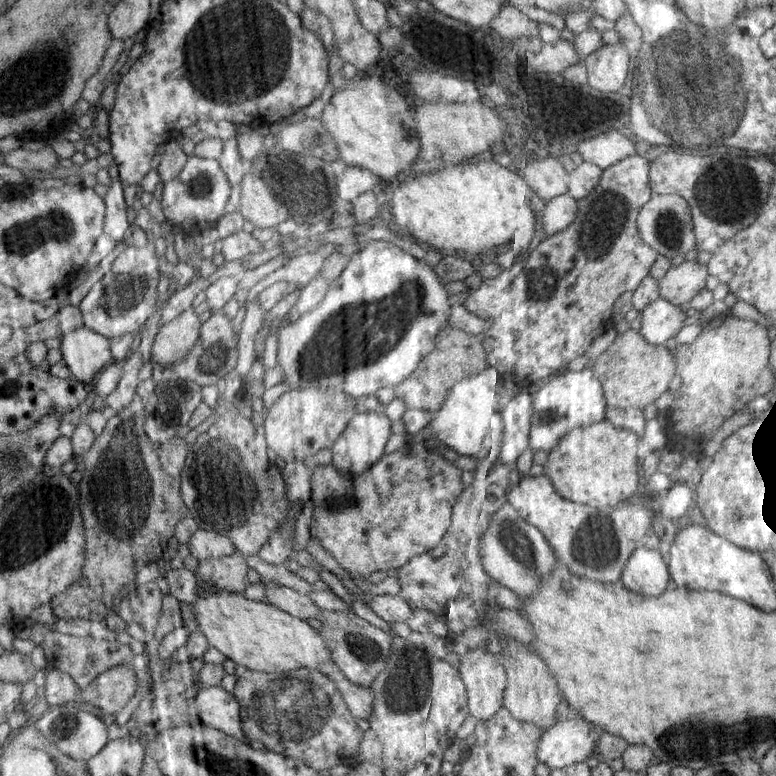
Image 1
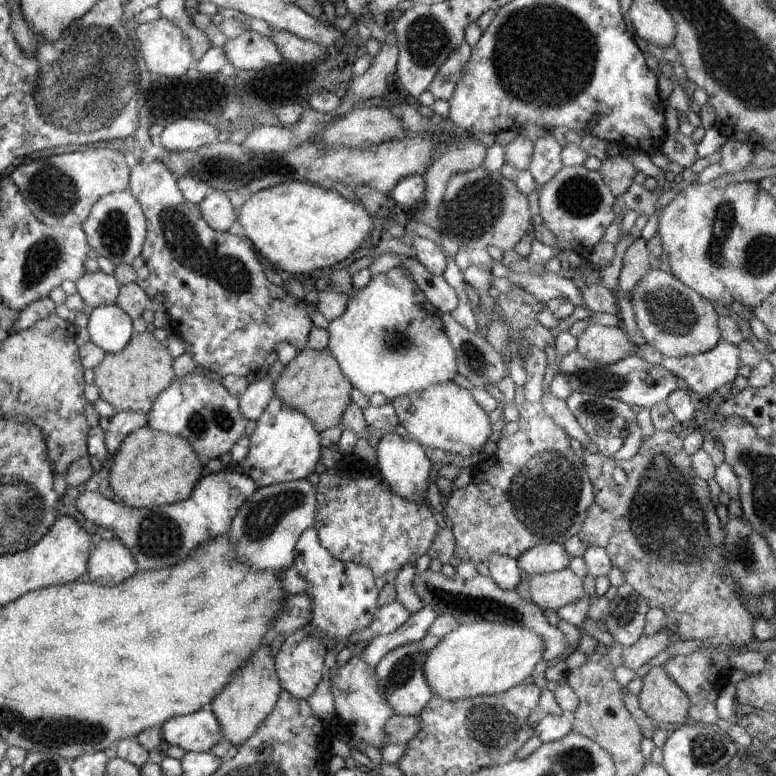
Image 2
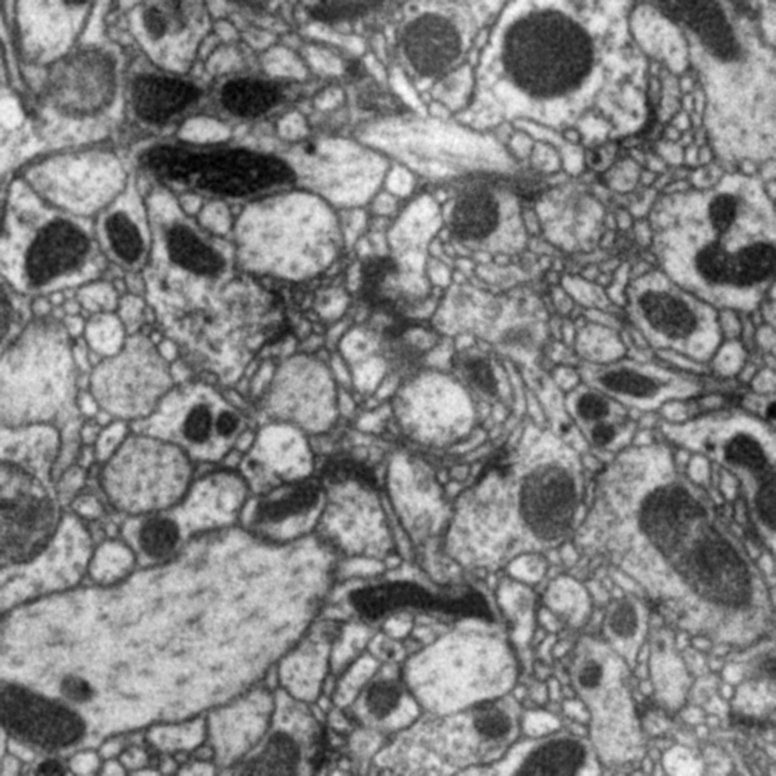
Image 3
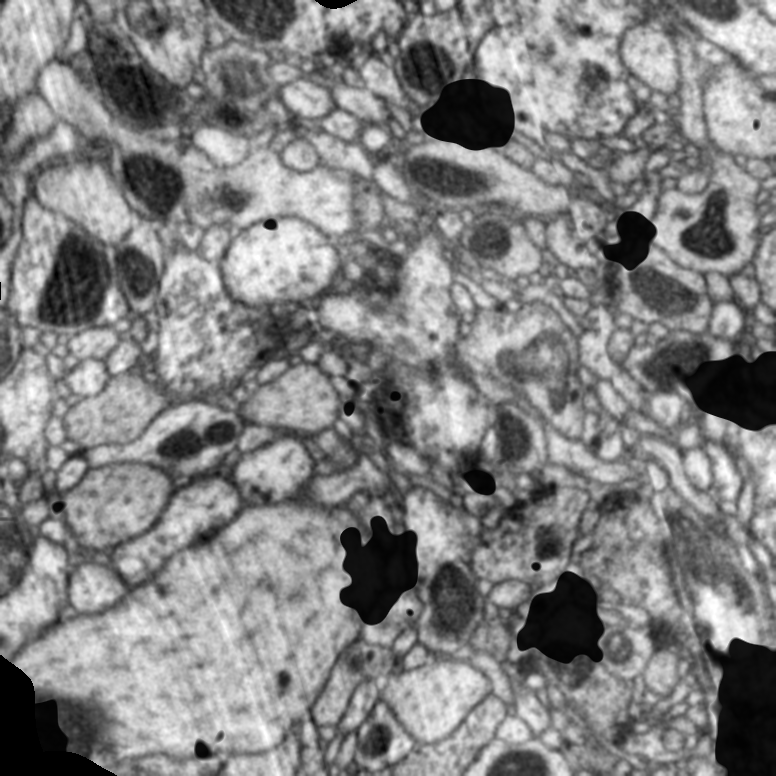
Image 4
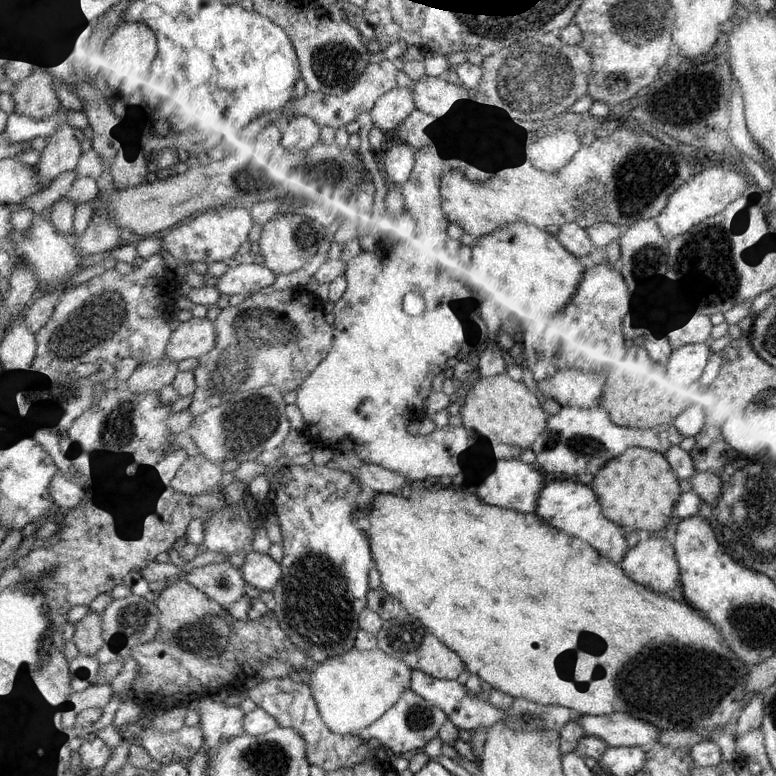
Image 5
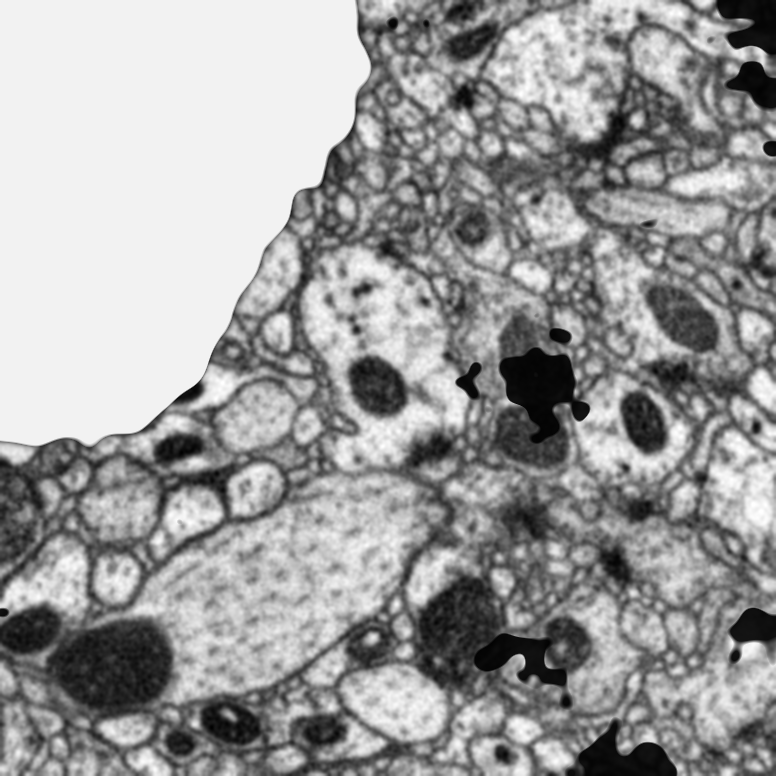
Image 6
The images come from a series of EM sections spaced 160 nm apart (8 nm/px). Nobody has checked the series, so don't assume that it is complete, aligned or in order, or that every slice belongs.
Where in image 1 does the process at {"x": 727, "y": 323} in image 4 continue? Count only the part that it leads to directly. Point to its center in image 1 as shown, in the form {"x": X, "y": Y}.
{"x": 84, "y": 352}

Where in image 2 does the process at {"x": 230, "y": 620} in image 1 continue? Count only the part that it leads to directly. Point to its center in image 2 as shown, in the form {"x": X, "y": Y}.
{"x": 477, "y": 660}

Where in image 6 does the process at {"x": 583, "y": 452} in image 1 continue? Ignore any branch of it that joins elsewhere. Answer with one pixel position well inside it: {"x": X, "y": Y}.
{"x": 123, "y": 503}

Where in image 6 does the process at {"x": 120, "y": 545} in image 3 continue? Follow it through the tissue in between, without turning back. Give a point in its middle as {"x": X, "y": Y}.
{"x": 117, "y": 575}

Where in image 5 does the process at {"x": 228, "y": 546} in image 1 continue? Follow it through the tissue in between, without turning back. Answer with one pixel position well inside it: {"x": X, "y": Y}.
{"x": 261, "y": 572}

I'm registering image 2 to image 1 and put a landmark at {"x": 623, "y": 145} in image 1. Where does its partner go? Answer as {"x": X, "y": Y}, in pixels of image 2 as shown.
{"x": 156, "y": 135}

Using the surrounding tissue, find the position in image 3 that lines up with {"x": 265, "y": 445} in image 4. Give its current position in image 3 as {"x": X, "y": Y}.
{"x": 261, "y": 449}

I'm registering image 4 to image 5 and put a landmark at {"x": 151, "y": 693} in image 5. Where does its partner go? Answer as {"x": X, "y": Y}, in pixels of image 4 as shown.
{"x": 607, "y": 716}

